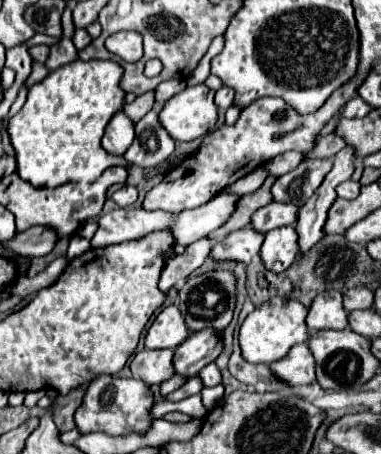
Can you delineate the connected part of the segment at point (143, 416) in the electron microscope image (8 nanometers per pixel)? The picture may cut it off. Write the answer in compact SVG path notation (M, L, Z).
M98 376L92 380L86 390L82 406L74 414L74 422L80 434L104 432L108 436L124 436L124 434L146 434L152 426L154 418L150 408L154 406L154 396L150 388L136 378L118 378L118 376Z

